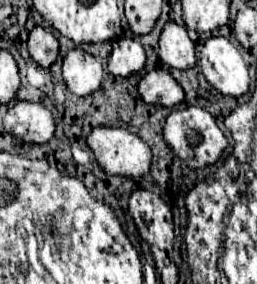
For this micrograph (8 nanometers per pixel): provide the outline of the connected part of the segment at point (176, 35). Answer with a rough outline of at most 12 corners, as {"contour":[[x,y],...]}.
{"contour":[[168,22],[160,34],[160,60],[192,68],[194,42],[186,28]]}

